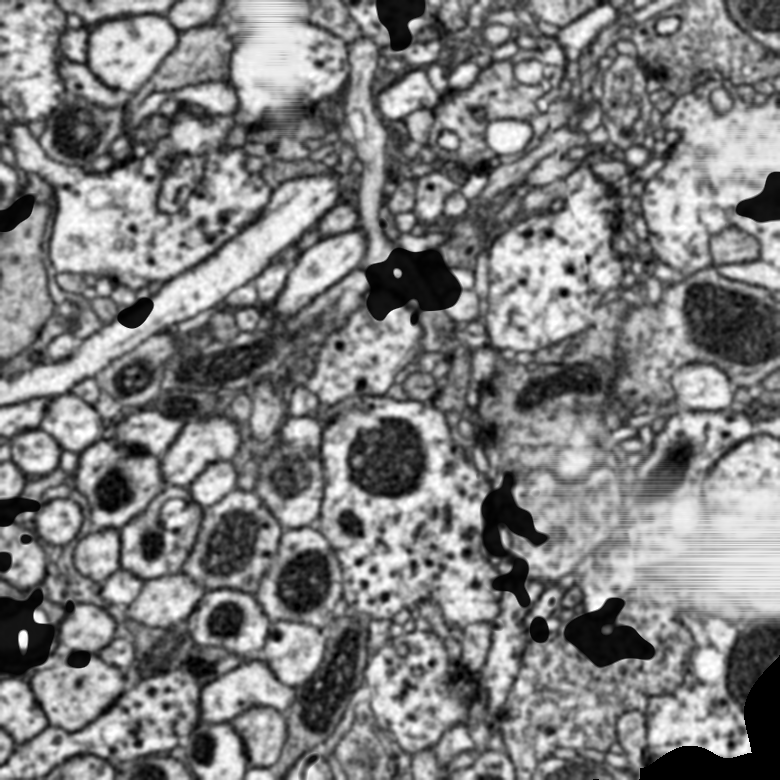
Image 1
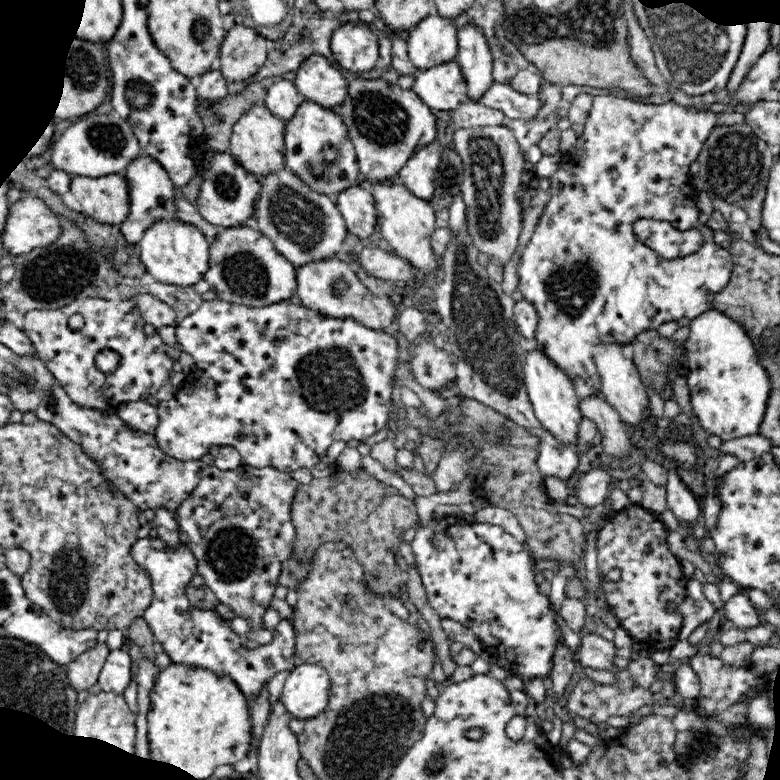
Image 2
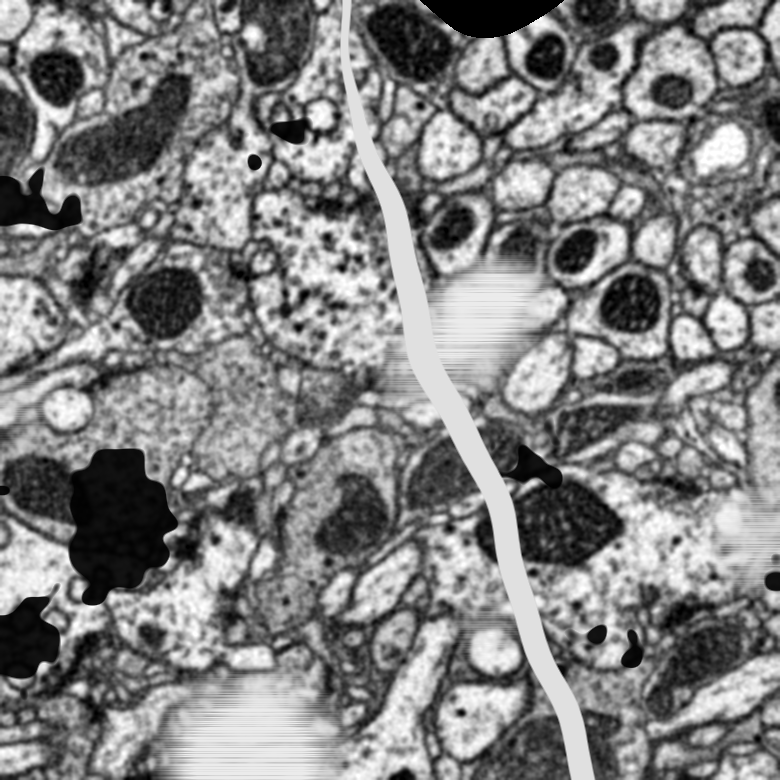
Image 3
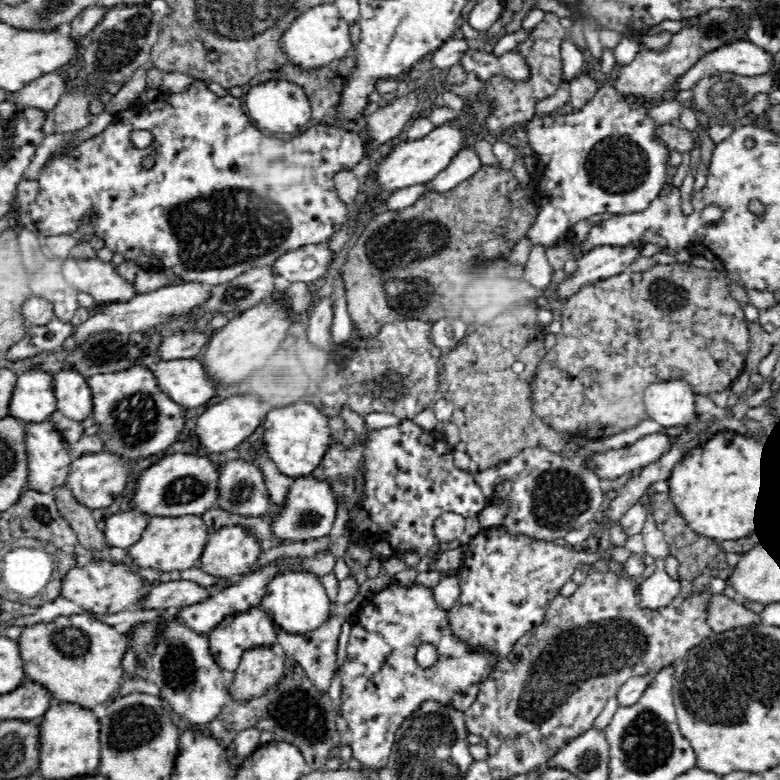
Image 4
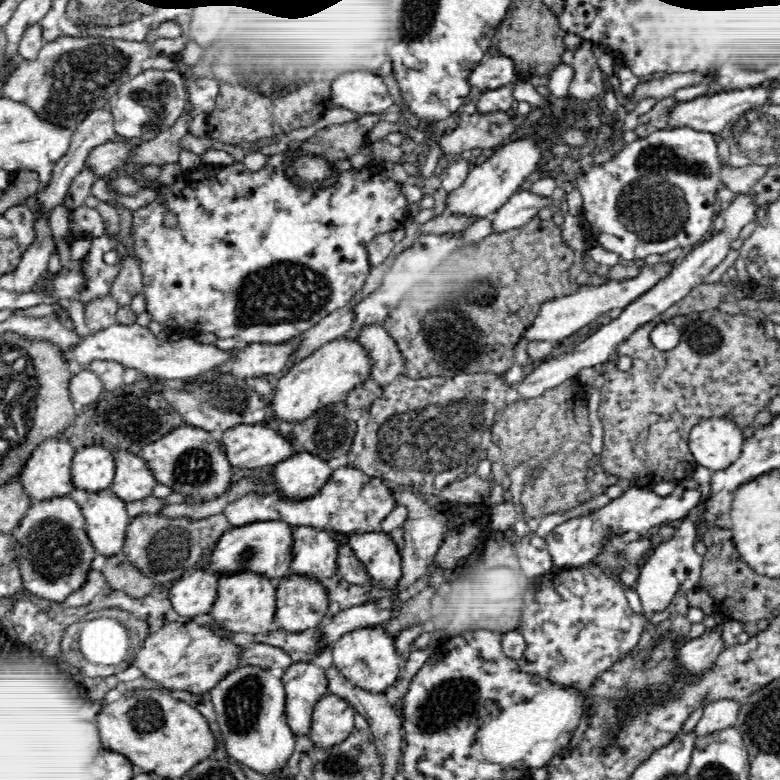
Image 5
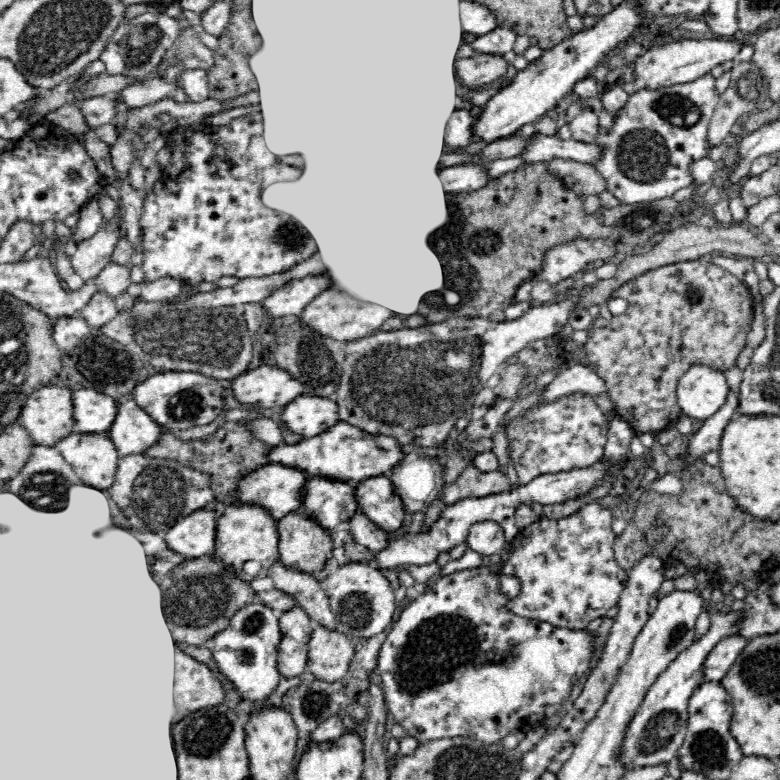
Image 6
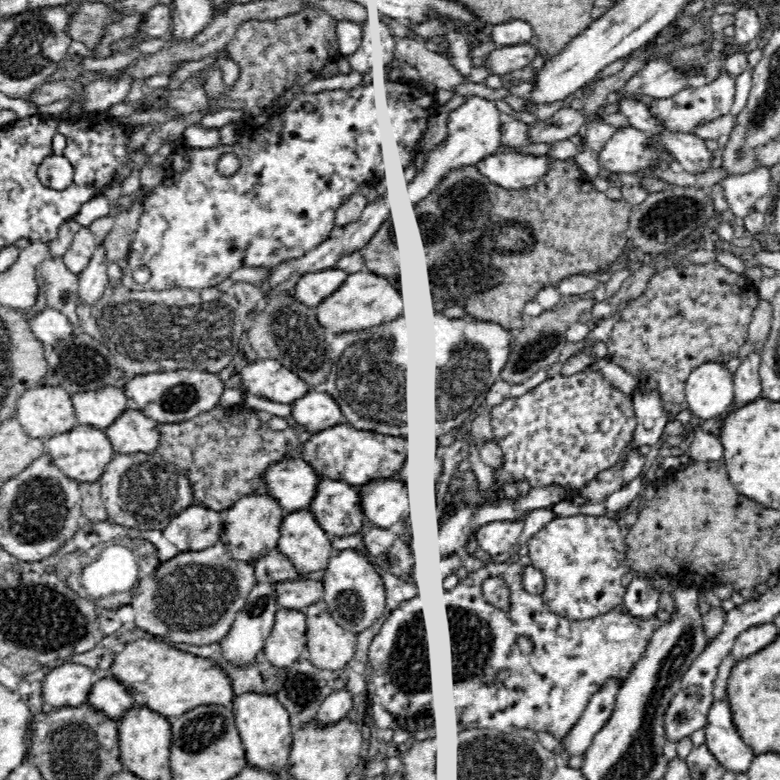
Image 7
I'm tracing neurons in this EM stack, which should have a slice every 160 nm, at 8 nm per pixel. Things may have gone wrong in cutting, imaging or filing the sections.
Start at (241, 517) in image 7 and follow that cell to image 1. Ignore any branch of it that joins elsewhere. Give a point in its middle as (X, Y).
(166, 602)

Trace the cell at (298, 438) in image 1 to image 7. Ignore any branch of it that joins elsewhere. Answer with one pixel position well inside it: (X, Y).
(345, 453)

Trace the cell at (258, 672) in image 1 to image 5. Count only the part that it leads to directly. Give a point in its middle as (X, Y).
(306, 682)

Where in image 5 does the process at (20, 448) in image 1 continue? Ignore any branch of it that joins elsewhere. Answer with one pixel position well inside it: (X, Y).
(94, 467)

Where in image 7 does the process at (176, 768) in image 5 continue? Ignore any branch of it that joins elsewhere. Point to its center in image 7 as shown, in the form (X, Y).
(173, 682)

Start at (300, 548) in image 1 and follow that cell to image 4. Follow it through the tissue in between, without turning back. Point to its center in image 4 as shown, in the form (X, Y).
(312, 506)

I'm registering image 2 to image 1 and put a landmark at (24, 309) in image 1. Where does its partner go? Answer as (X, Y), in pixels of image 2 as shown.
(569, 57)

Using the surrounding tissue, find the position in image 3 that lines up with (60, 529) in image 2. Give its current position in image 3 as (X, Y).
(149, 123)

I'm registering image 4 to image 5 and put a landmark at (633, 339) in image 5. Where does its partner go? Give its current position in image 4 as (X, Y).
(593, 292)

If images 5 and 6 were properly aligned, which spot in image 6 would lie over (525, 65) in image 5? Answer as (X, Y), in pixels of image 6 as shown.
(513, 15)

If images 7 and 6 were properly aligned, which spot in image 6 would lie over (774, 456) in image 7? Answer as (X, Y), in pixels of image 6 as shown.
(767, 457)

